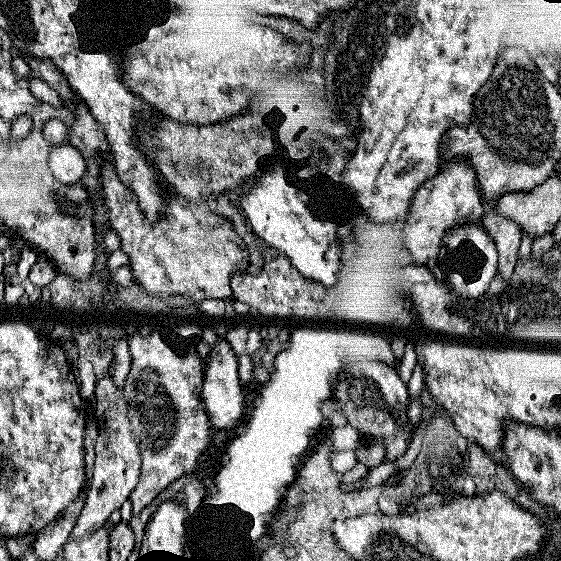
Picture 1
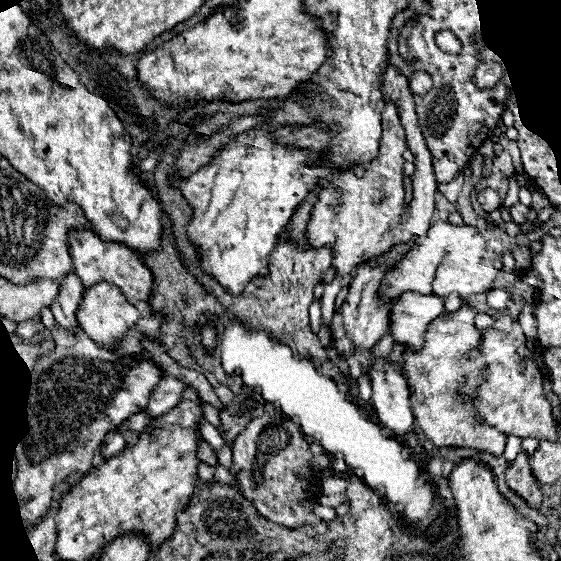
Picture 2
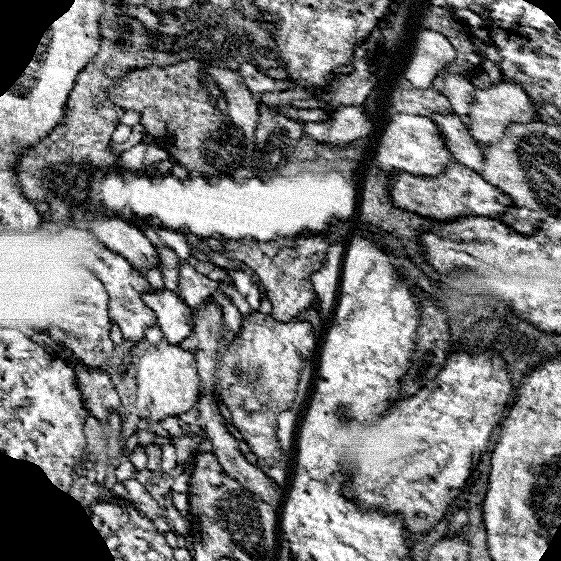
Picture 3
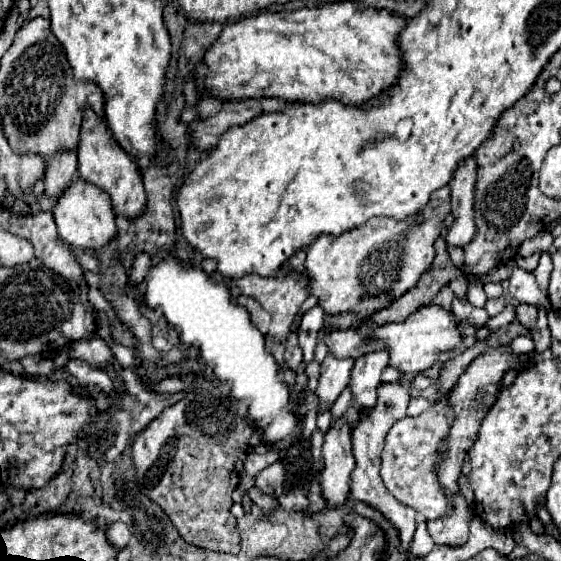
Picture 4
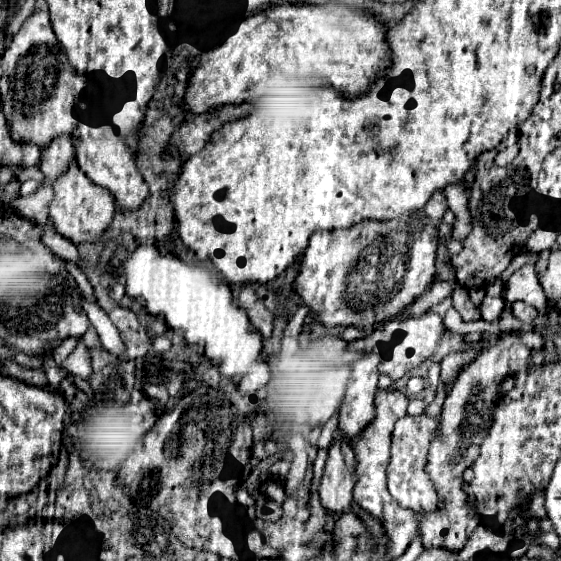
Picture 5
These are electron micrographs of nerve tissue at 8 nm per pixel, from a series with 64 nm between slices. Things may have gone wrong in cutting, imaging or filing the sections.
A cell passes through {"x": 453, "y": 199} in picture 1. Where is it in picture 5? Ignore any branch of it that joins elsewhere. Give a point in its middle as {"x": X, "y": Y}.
{"x": 102, "y": 156}

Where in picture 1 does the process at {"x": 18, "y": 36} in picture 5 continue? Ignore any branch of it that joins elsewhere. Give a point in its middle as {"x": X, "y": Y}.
{"x": 519, "y": 121}

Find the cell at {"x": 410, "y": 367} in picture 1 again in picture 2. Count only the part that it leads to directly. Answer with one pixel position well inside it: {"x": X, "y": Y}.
{"x": 211, "y": 414}

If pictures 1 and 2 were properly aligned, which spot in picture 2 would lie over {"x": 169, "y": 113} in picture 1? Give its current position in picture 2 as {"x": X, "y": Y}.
{"x": 314, "y": 75}

